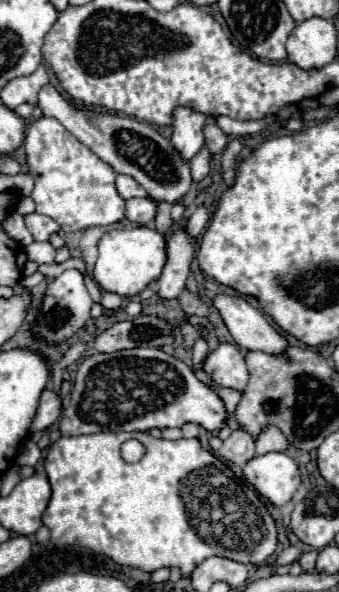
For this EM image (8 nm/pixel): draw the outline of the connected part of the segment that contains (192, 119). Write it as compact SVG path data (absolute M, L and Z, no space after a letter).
M187 107L175 109L171 143L185 161L191 161L203 147L203 123L205 115L199 115Z

